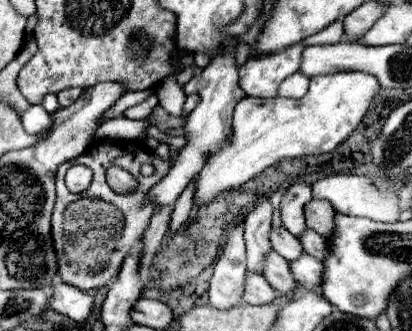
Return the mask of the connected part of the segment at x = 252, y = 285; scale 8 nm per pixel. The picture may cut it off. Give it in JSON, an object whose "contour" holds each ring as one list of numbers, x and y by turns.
{"contour":[[258,274,246,276,244,300,248,304,270,304,276,298,278,298,278,292,268,284,268,280,264,280,264,276,258,276]]}

